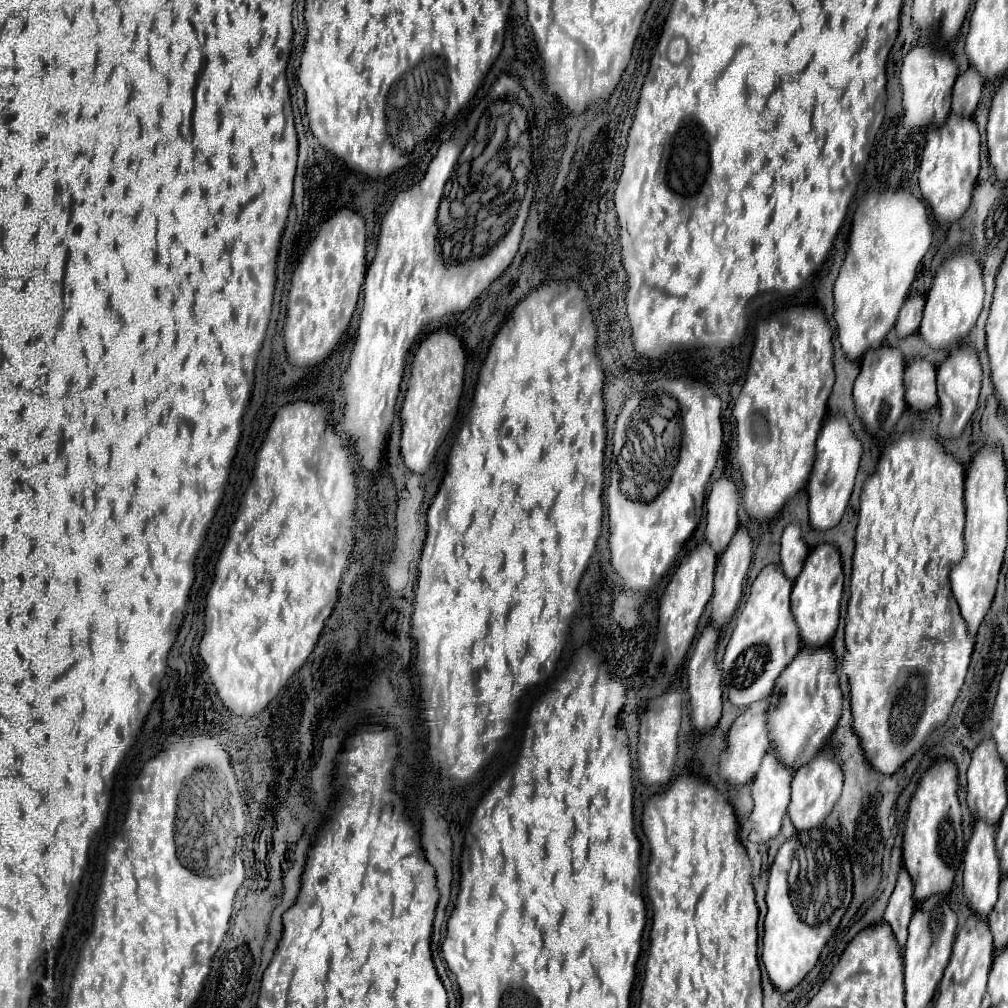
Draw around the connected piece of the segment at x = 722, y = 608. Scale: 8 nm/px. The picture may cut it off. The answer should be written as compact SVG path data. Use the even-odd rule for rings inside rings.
M739 527L727 549L717 557L715 591L711 597L713 625L721 627L735 613L743 595L743 583L751 557L753 557L753 541L747 529Z

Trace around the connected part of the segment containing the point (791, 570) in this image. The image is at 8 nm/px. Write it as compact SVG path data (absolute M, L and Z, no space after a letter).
M789 523L781 535L781 567L791 581L795 581L795 577L801 573L807 553L809 547L801 539L799 525Z

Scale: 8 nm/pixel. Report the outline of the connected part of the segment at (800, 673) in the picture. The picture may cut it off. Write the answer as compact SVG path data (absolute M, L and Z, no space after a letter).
M803 647L775 681L775 689L769 697L767 727L773 749L779 749L779 757L783 757L793 769L805 765L815 753L819 753L819 749L823 749L841 717L843 695L835 665L835 653L831 647Z

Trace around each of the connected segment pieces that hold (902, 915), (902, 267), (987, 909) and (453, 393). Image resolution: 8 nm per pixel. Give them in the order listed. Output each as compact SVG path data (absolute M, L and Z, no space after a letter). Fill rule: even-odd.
M901 869L899 877L897 877L895 891L893 891L893 895L889 899L889 905L885 909L885 915L883 915L883 919L891 925L899 947L903 947L905 941L907 941L907 925L909 925L909 919L915 911L915 905L917 903L913 899L911 877L905 869Z
M887 189L887 191L869 191L857 205L849 235L849 247L845 253L845 261L839 269L839 275L833 285L833 297L835 297L835 321L839 331L839 343L843 353L849 359L861 359L863 353L869 347L879 347L891 327L897 321L899 309L909 293L909 287L915 279L917 267L925 253L931 247L931 223L927 217L925 205L913 197L911 193L905 193L901 189Z
M977 819L963 857L963 893L965 899L969 901L969 907L981 917L987 917L987 913L991 913L997 901L999 881L1001 881L1001 869L999 869L999 857L995 849L995 827L983 819Z
M437 329L429 333L413 355L411 377L407 383L407 395L401 407L401 457L409 471L423 473L433 457L441 441L447 433L447 419L455 417L457 403L463 389L463 371L465 371L465 353L459 345L459 339L445 329Z

